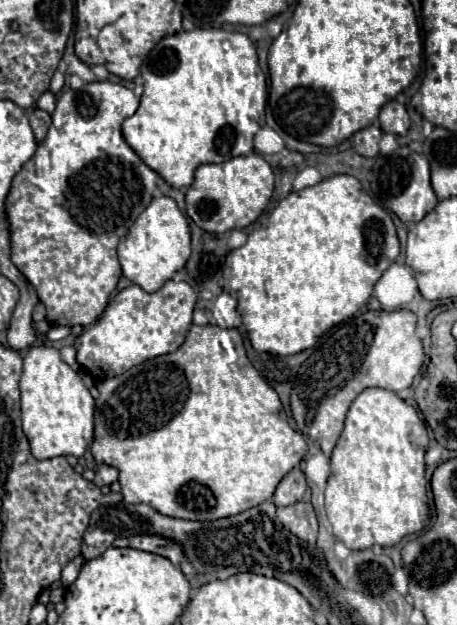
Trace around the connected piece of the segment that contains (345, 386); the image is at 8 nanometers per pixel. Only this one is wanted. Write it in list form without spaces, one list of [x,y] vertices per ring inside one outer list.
[[[370,310],[366,314],[360,314],[356,318],[350,318],[342,326],[334,328],[324,340],[320,340],[308,360],[300,366],[290,404],[292,404],[292,416],[300,428],[300,432],[312,440],[316,440],[322,448],[324,454],[332,454],[332,448],[344,428],[344,418],[346,412],[352,404],[352,400],[370,386],[386,388],[392,392],[400,392],[408,388],[414,380],[414,376],[420,372],[422,362],[424,362],[424,350],[422,342],[416,336],[416,316],[410,310],[394,310],[394,312],[384,312],[384,310]]]

